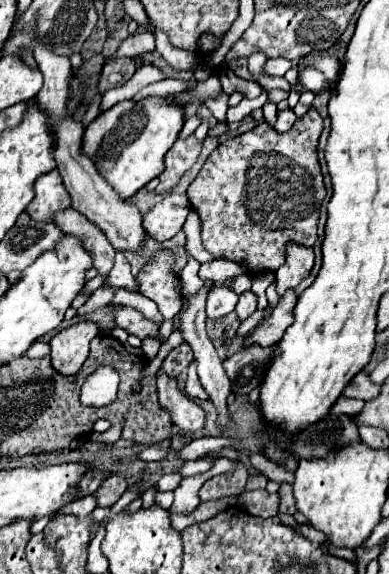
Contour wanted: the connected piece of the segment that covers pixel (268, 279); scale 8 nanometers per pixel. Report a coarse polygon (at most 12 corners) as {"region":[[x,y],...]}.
{"region":[[274,272],[252,276],[258,310],[268,306],[266,289],[275,281]]}

